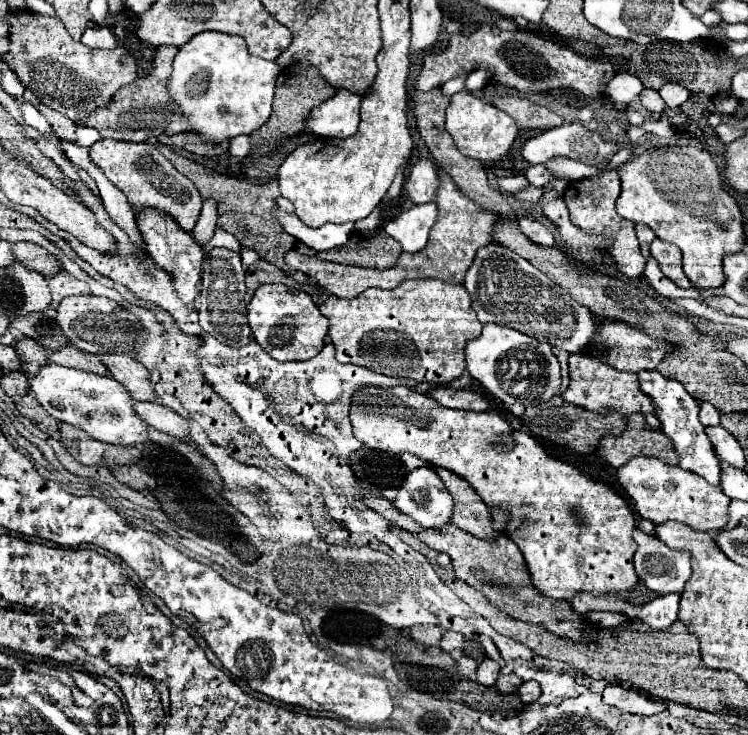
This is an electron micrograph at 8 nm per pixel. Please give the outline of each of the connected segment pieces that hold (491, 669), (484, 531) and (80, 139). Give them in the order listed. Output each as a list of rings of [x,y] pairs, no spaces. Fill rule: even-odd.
[[[485,659],[481,665],[479,665],[479,669],[477,669],[477,681],[481,683],[481,685],[487,685],[487,687],[491,687],[491,685],[495,685],[495,681],[497,681],[497,677],[499,677],[499,663],[497,661],[493,661],[493,659]]]
[[[437,467],[435,471],[455,499],[453,523],[463,531],[469,531],[471,535],[479,535],[479,539],[495,539],[499,531],[493,527],[493,517],[481,497],[473,491],[473,487],[469,487],[465,479],[453,475],[443,467]]]
[[[77,127],[75,145],[79,145],[79,147],[91,147],[91,143],[95,143],[99,139],[101,139],[101,135],[93,127]]]

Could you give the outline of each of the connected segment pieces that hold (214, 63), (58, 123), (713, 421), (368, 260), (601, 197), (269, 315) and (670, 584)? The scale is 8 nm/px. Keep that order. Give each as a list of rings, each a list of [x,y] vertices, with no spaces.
[[[203,31],[179,49],[167,89],[179,109],[189,117],[193,131],[205,141],[219,143],[229,137],[251,135],[269,119],[281,71],[273,61],[253,57],[243,37]]]
[[[39,105],[39,111],[45,115],[45,119],[49,121],[51,129],[55,131],[55,135],[63,141],[73,141],[71,135],[75,135],[75,123],[67,117],[63,117],[61,113],[57,113],[55,109],[47,107],[47,105]]]
[[[701,403],[701,411],[699,411],[699,419],[705,427],[715,427],[715,425],[721,425],[719,423],[719,411],[711,405],[711,403]]]
[[[377,227],[373,231],[355,231],[351,233],[349,241],[343,247],[317,253],[317,257],[325,261],[373,269],[393,267],[399,255],[401,255],[399,243],[395,243],[395,239],[391,239],[383,231],[383,227]]]
[[[613,169],[613,171],[601,171],[595,177],[571,183],[563,199],[569,207],[570,219],[575,227],[579,227],[581,231],[587,231],[589,235],[601,235],[607,241],[611,241],[611,249],[607,249],[607,255],[613,259],[617,271],[623,277],[637,279],[643,273],[645,259],[641,255],[639,241],[635,237],[635,223],[619,217],[615,211],[615,201],[619,193],[621,193],[621,179],[619,179],[619,173]]]
[[[285,285],[259,287],[247,305],[247,323],[253,331],[255,341],[277,361],[311,359],[323,349],[329,331],[327,317],[321,315],[311,295]]]
[[[637,543],[635,573],[657,595],[681,593],[692,575],[691,555],[669,549],[665,543]]]

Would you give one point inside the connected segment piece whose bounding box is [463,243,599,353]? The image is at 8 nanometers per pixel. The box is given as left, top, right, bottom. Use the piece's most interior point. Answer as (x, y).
(506, 289)

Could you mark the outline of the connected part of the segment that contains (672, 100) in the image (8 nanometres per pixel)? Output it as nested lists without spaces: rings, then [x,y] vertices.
[[[667,83],[667,85],[663,85],[659,89],[659,95],[663,97],[667,107],[679,107],[679,105],[683,105],[687,101],[689,91],[685,87],[677,85],[677,83]]]

